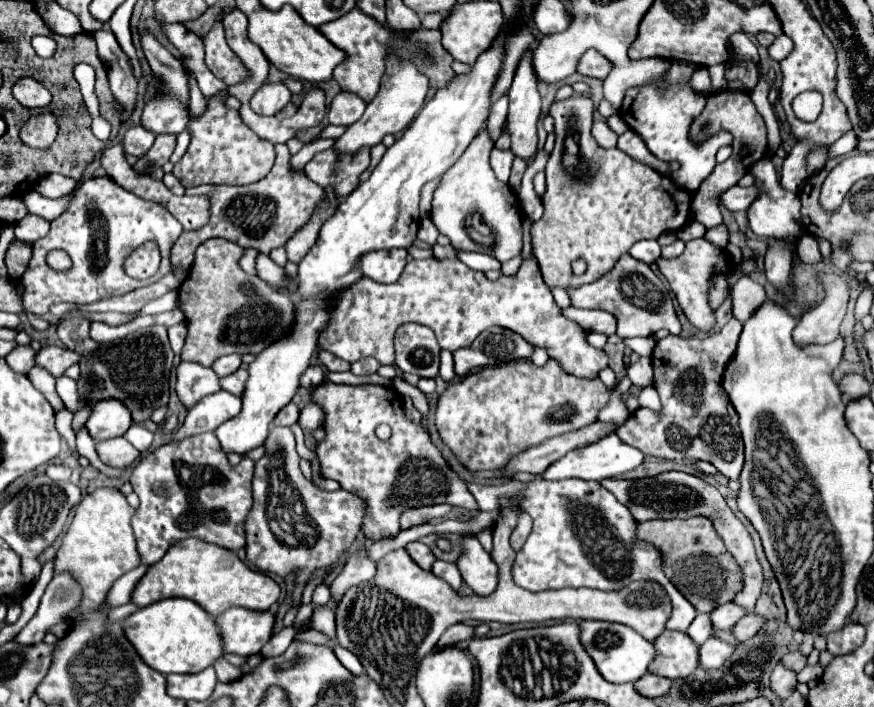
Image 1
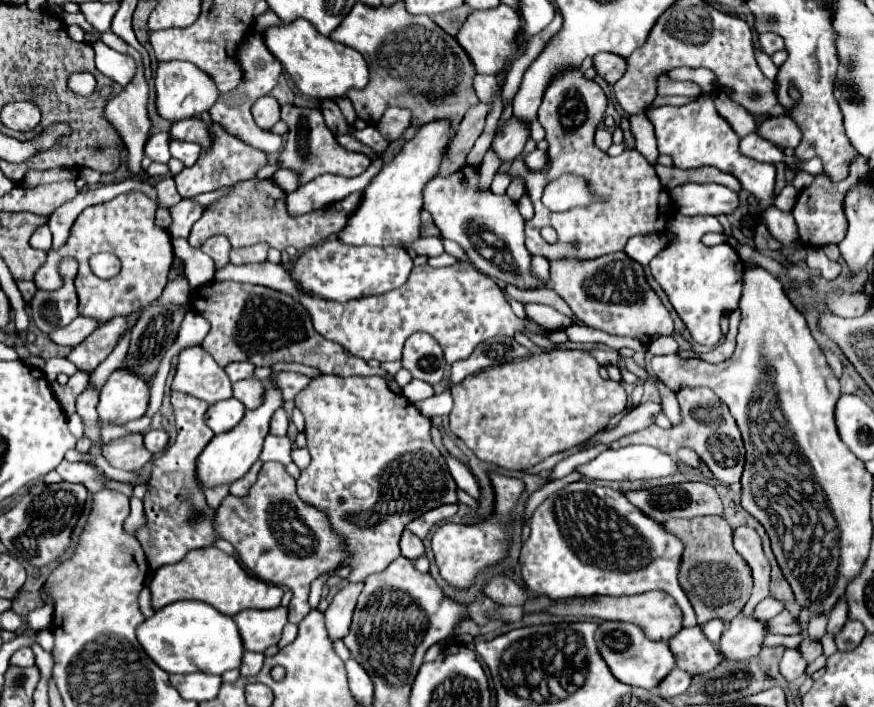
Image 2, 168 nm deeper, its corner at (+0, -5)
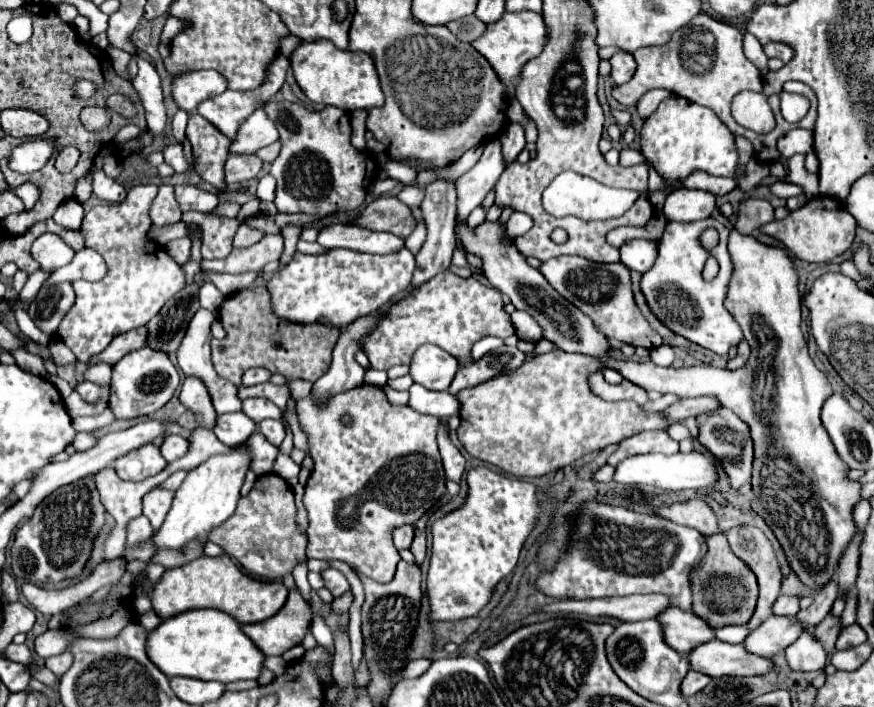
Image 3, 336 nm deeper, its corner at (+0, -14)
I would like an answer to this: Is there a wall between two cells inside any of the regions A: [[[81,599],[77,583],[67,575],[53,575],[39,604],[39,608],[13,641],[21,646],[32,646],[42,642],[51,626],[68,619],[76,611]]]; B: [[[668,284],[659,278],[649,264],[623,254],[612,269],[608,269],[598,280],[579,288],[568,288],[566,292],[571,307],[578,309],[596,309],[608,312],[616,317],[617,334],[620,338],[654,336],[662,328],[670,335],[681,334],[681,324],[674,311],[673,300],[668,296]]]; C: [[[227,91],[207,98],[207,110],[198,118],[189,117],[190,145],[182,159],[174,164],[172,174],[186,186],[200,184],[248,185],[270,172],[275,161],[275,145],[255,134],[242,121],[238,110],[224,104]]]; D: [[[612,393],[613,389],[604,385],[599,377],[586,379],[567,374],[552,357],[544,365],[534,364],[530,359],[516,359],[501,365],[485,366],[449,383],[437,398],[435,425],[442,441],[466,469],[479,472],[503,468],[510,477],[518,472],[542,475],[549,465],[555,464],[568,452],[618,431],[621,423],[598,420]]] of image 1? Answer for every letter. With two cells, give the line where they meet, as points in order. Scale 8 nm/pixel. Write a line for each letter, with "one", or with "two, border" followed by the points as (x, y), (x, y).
A: one
B: one
C: one
D: two, border (597, 420), (583, 427), (545, 439), (529, 447), (517, 454), (505, 468)

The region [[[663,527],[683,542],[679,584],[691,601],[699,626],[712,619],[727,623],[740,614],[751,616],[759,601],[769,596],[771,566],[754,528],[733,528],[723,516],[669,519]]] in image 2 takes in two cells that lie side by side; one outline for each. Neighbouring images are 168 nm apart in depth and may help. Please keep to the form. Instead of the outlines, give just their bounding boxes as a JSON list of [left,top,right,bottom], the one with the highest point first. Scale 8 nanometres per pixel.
[[663,516,753,626],[733,526,771,616]]

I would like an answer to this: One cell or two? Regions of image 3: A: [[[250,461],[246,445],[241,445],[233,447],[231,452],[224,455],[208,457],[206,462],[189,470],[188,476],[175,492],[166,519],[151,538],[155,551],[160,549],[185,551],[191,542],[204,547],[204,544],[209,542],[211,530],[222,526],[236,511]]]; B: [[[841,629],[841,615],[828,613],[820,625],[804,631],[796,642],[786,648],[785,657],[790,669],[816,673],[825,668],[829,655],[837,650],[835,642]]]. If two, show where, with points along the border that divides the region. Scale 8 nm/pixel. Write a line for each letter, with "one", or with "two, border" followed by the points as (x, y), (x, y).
A: one
B: two, border (812, 630), (812, 633), (829, 654)

